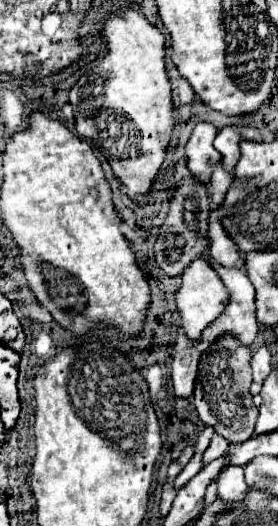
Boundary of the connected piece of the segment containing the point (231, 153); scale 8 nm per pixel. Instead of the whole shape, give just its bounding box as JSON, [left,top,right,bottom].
[215,127,261,175]

